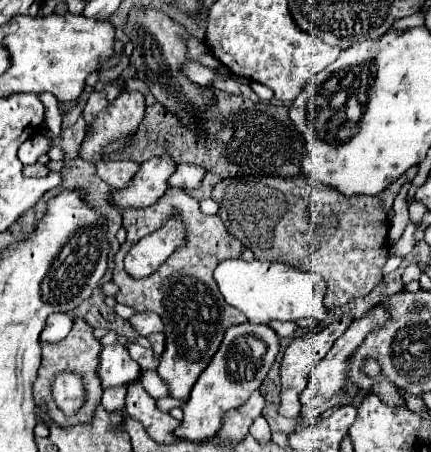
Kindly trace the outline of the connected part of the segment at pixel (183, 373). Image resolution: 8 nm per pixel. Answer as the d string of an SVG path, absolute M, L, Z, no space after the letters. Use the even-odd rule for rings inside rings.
M168 189L162 195L162 199L154 207L148 207L146 211L126 211L124 227L126 227L126 235L128 235L126 243L114 255L112 281L120 289L114 299L120 305L128 305L136 311L154 311L162 317L162 321L166 325L166 329L164 329L166 349L160 355L158 375L168 383L172 397L186 401L190 397L192 385L196 383L200 373L206 369L206 365L210 363L214 353L218 351L226 329L236 323L246 323L246 317L222 299L222 293L218 291L218 285L212 277L216 265L226 259L240 257L240 253L244 251L244 245L228 233L228 229L224 227L224 223L218 215L204 215L200 211L198 201L190 195L186 195L186 191L182 191L182 189ZM176 211L184 219L184 227L188 231L186 233L188 243L184 247L180 247L170 259L166 259L154 275L140 279L140 281L130 279L124 271L122 257L144 235L162 227L164 221L170 215L174 215Z

